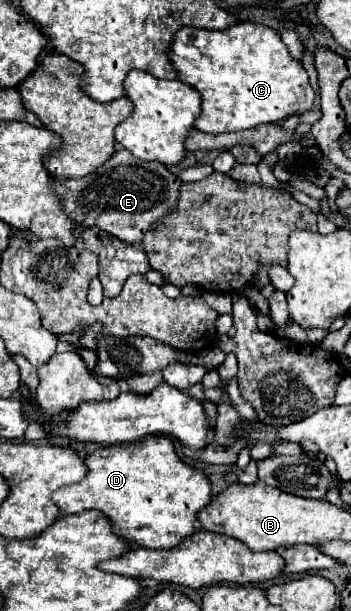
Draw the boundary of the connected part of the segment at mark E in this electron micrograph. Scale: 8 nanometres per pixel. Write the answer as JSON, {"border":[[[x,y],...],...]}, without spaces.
{"border":[[[118,150],[106,166],[86,178],[58,178],[54,182],[66,214],[82,226],[98,226],[122,242],[142,242],[152,224],[172,214],[178,204],[182,180],[160,162],[144,162],[128,150]]]}

